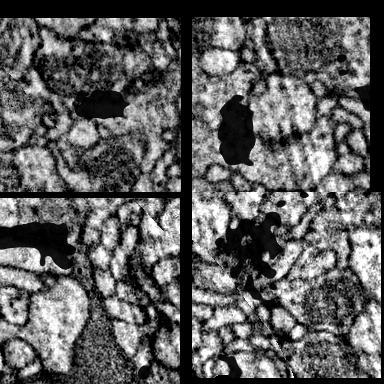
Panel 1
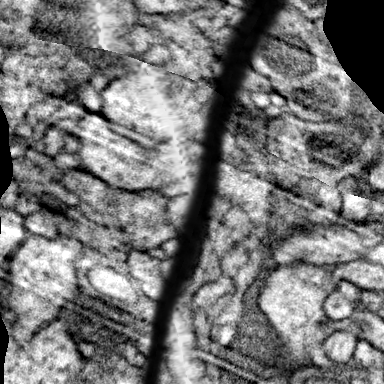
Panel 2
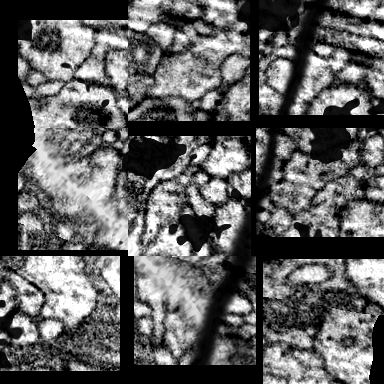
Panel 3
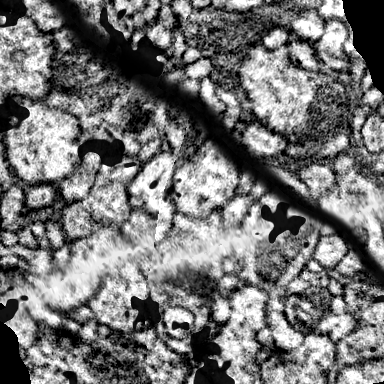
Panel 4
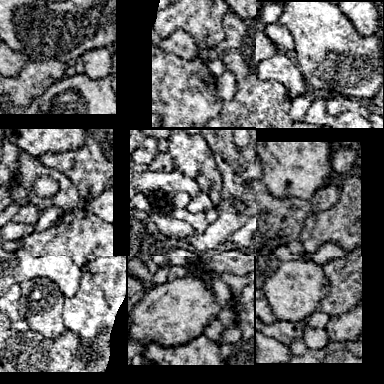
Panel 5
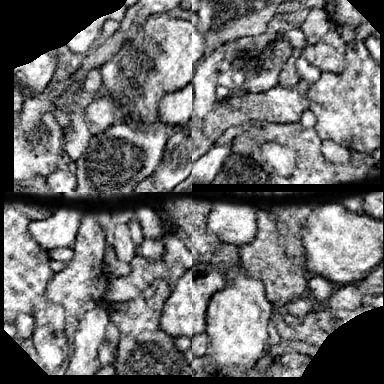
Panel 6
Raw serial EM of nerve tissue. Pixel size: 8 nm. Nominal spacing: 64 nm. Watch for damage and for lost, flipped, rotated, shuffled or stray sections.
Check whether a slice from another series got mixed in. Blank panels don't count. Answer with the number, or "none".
none

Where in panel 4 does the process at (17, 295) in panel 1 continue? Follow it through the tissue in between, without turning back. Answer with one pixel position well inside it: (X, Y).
(304, 54)

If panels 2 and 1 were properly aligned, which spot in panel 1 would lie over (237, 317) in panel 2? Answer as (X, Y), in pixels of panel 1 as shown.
(111, 325)

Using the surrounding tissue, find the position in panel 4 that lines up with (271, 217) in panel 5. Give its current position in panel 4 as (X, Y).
(109, 122)

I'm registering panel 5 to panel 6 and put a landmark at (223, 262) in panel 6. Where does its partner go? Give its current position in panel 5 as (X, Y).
(135, 351)

